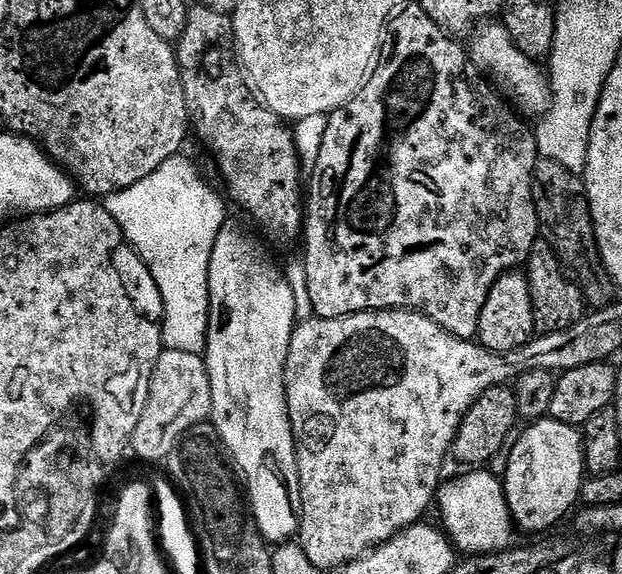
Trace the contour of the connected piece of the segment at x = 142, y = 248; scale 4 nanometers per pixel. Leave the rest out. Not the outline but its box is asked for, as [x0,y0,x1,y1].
[106,156,226,355]

